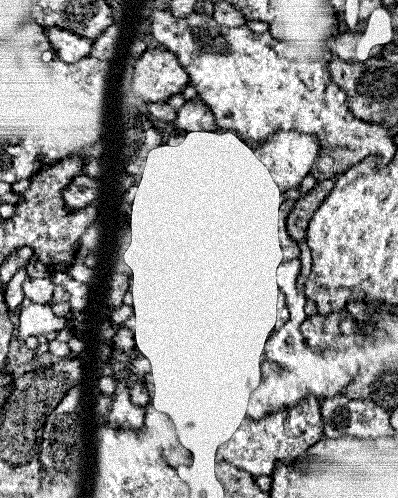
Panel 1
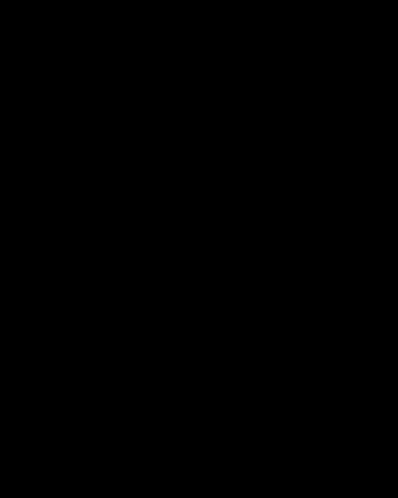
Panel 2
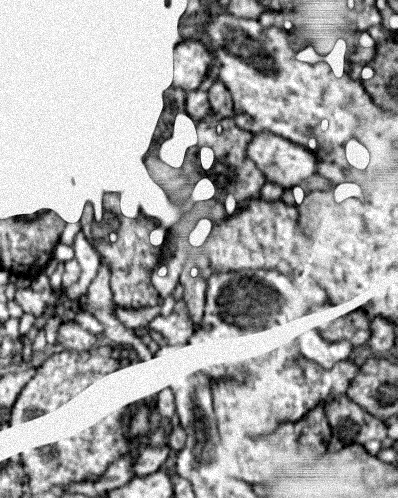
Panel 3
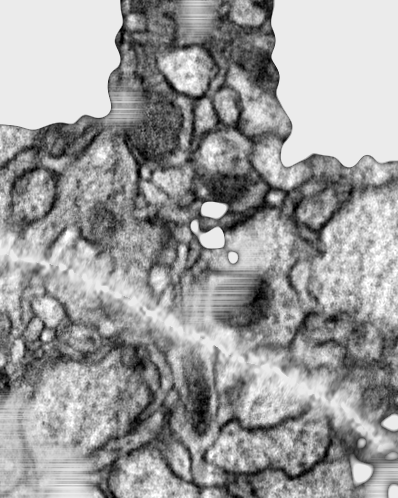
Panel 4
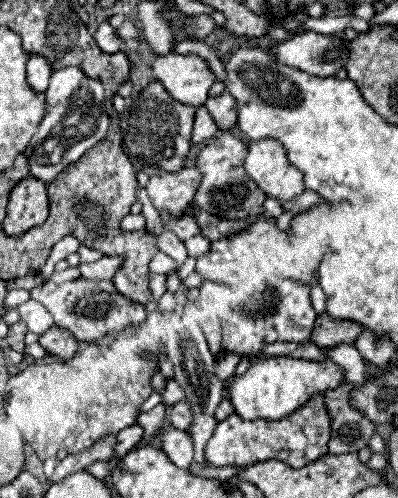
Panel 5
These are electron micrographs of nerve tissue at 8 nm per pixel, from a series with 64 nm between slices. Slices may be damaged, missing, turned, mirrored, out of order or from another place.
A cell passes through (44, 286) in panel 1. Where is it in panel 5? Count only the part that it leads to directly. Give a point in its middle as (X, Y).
(34, 314)

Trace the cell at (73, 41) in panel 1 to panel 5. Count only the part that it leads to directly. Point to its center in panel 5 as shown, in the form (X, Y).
(38, 71)

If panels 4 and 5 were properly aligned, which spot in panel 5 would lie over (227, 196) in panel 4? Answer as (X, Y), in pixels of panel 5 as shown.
(225, 204)

